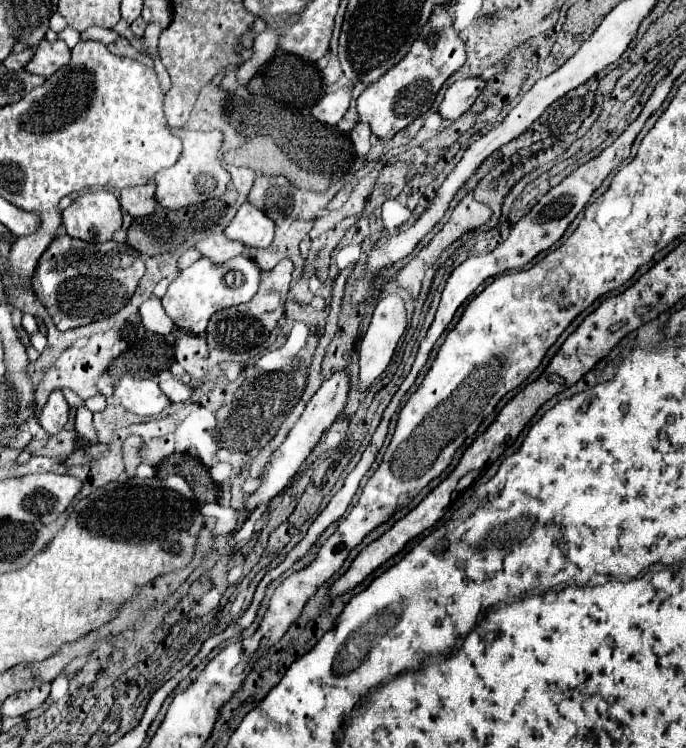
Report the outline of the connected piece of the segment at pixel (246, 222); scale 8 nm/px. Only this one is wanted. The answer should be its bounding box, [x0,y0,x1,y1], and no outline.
[225,202,275,248]

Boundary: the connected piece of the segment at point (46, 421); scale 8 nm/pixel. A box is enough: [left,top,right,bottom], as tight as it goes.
[39,390,69,434]

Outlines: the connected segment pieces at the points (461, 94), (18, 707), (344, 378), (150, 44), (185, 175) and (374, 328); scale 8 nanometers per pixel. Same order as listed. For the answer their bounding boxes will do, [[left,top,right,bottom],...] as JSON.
[[439,78,487,120],[3,684,49,716],[247,370,351,512],[143,24,161,54],[155,128,231,210],[359,294,407,388]]

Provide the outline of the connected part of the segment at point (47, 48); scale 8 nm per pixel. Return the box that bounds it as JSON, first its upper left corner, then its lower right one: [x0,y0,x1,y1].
[25,40,71,78]

